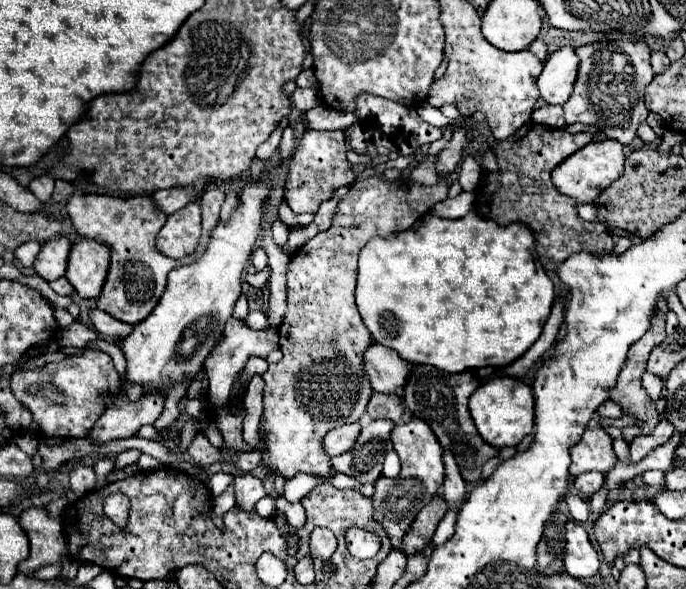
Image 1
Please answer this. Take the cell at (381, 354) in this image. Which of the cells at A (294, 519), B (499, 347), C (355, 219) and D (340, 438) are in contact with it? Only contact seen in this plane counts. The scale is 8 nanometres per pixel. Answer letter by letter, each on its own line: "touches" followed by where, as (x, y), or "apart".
A: apart
B: touches (392, 350)
C: touches (362, 367)
D: apart

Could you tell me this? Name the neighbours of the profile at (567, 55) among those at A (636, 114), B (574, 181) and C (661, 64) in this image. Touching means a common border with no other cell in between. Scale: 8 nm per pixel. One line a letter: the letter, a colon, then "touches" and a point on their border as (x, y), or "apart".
A: touches (576, 76)
B: apart
C: apart

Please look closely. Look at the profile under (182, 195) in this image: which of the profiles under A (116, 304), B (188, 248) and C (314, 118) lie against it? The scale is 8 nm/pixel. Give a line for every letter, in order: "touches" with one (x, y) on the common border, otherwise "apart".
A: touches (155, 207)
B: touches (183, 206)
C: apart

